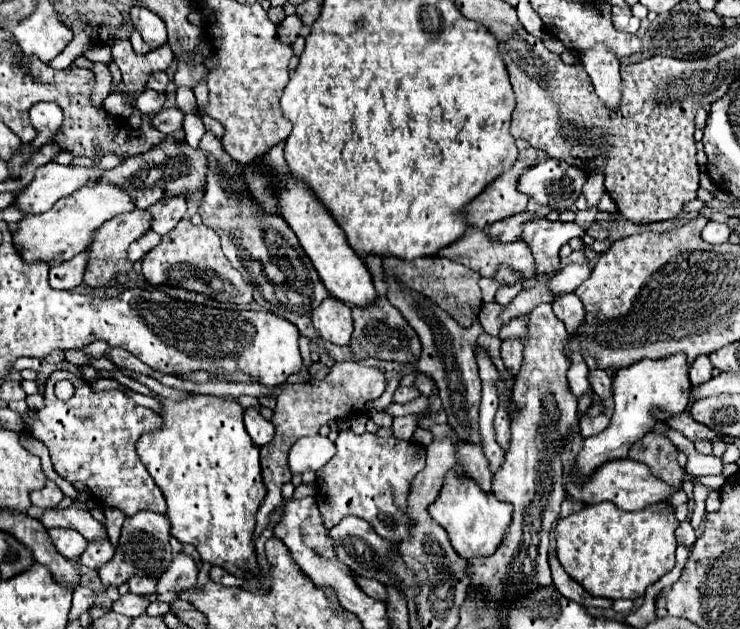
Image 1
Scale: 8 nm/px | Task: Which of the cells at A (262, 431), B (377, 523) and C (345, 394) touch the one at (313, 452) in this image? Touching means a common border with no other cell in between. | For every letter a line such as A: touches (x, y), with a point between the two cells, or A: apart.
A: apart
B: touches (330, 459)
C: touches (292, 446)

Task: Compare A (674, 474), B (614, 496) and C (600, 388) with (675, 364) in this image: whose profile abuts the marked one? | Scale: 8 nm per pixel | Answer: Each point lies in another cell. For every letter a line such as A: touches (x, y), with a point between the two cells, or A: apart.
A: touches (636, 441)
B: touches (594, 471)
C: touches (612, 386)

